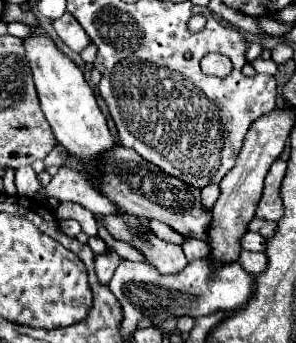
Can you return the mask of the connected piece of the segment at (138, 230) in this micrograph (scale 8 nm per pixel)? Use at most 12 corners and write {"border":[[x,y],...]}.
{"border":[[131,214],[95,216],[115,240],[129,242],[163,274],[187,264]]}

